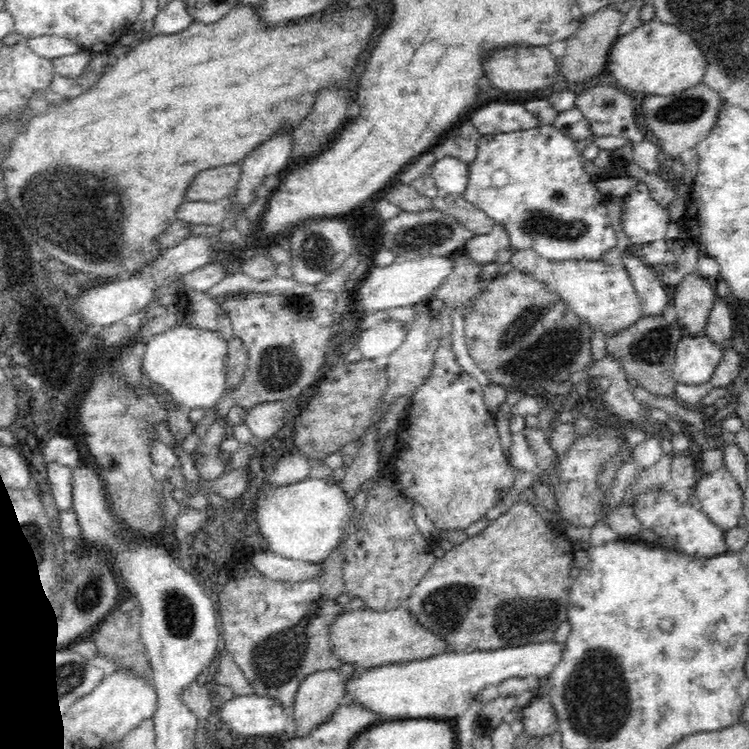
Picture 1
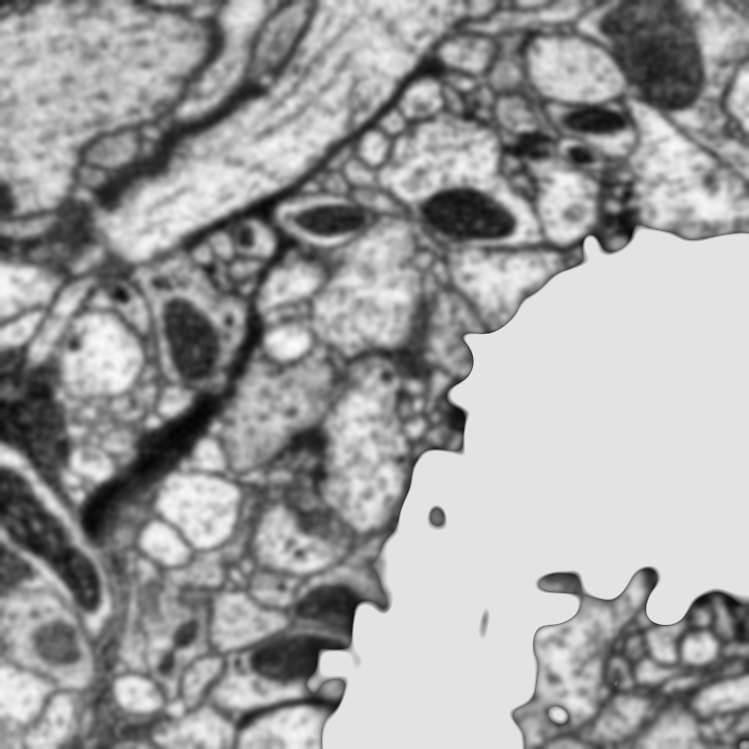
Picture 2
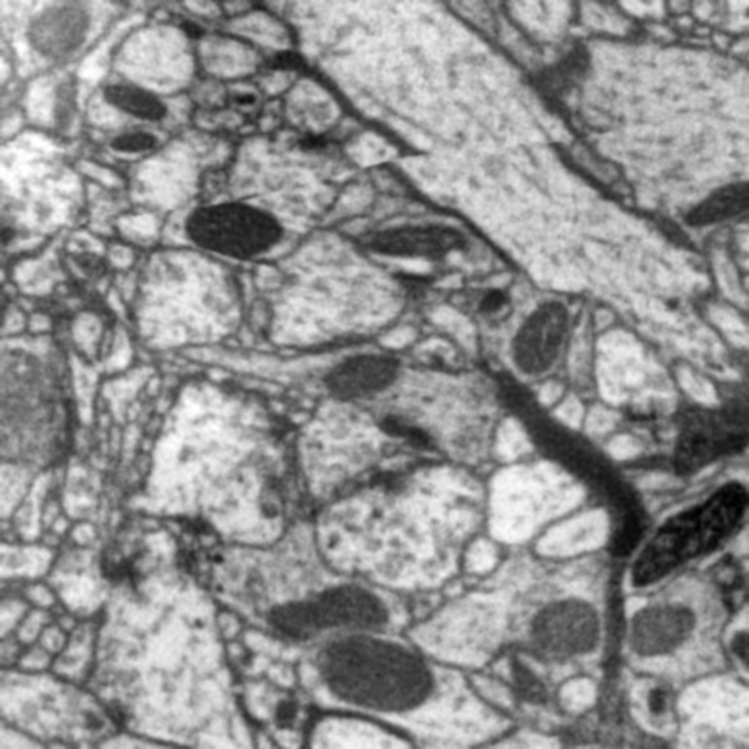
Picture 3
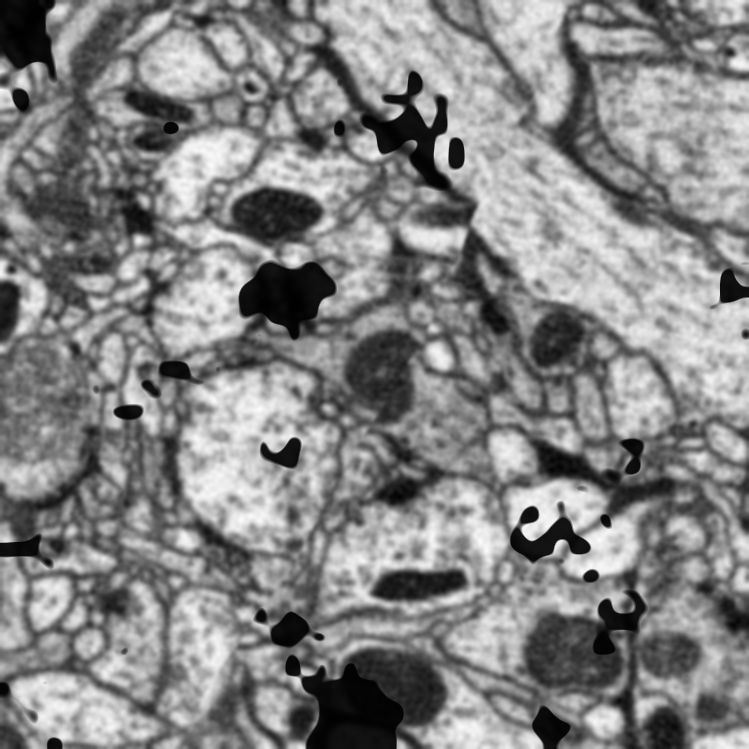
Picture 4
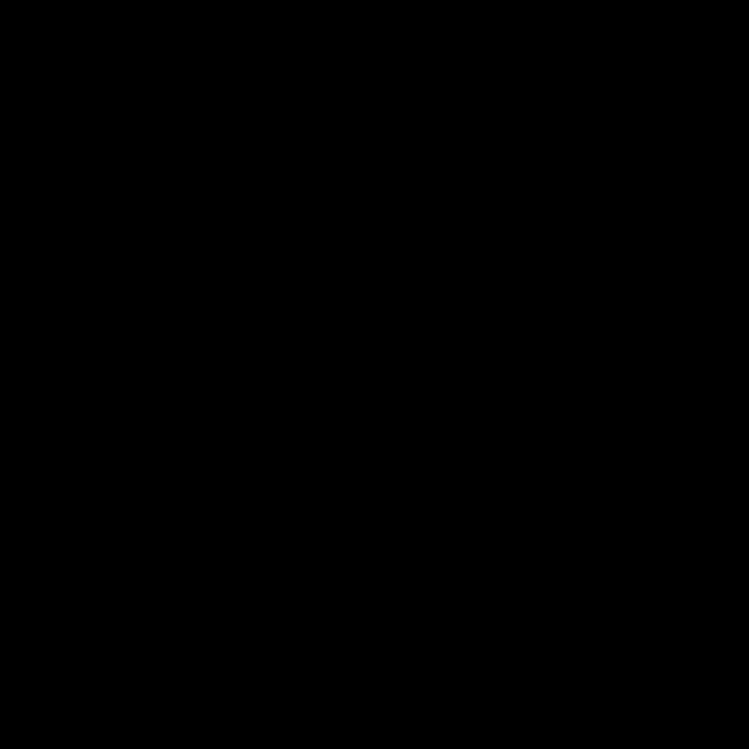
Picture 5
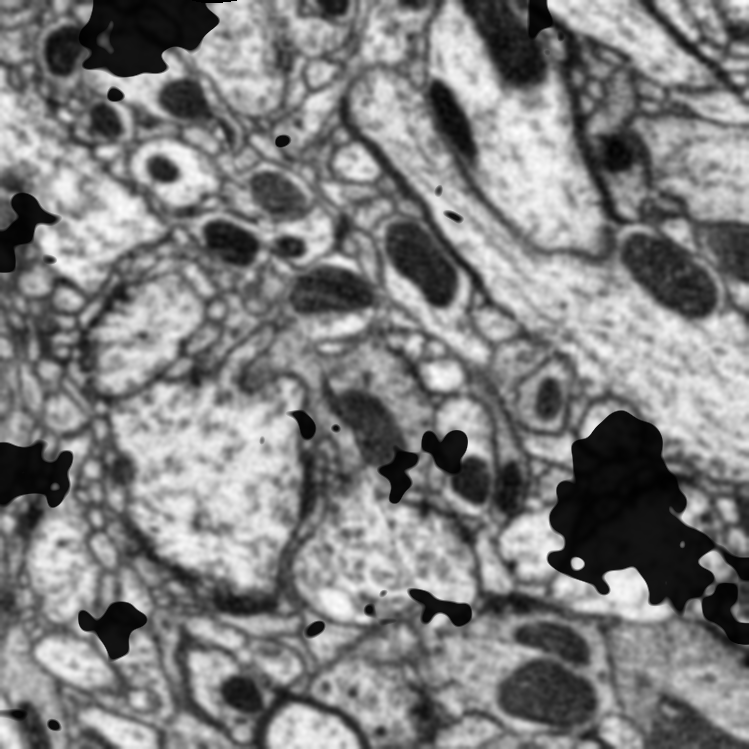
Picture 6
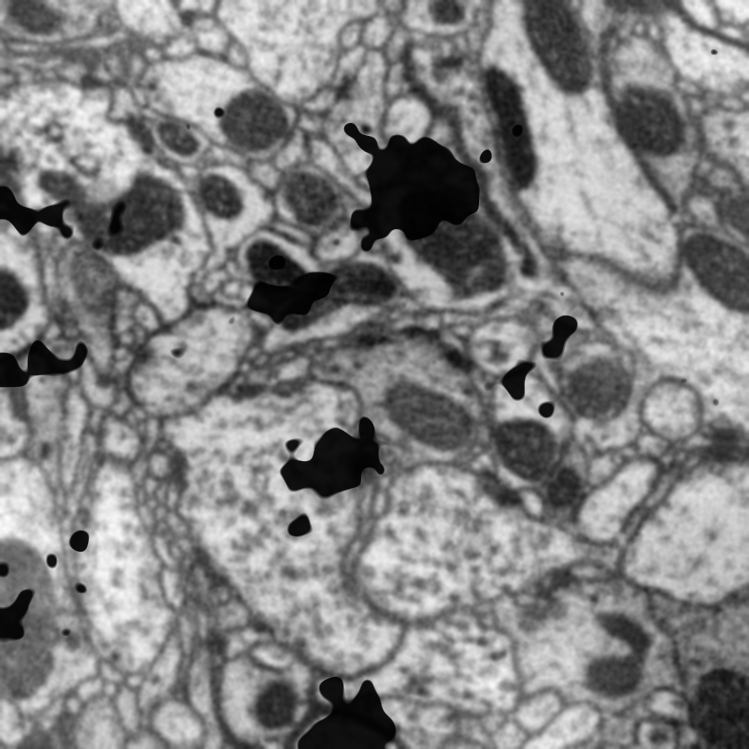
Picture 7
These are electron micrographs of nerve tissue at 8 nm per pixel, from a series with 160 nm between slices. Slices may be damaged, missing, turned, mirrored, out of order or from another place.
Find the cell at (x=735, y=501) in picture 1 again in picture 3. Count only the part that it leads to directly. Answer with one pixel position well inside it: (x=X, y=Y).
(x=79, y=499)

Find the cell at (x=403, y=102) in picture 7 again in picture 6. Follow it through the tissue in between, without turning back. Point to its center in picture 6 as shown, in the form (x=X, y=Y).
(x=359, y=161)

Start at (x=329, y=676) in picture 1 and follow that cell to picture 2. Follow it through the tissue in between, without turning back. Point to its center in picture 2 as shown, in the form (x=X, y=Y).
(x=203, y=672)

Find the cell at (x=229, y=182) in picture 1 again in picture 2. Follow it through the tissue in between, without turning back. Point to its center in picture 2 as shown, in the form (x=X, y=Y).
(x=118, y=151)

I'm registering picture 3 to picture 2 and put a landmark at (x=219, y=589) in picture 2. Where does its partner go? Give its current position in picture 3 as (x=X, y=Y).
(x=470, y=590)

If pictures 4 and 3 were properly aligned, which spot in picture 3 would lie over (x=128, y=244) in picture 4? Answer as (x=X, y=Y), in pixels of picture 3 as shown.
(x=99, y=248)

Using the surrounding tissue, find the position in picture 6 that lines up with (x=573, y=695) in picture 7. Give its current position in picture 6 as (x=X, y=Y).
(x=519, y=716)

